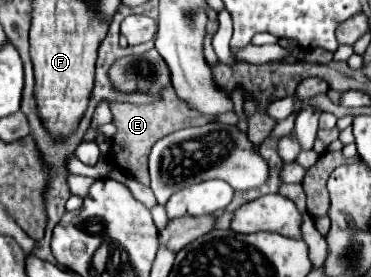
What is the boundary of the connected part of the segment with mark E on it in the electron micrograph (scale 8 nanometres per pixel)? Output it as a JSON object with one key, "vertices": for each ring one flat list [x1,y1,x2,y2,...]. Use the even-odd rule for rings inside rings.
{"vertices":[[167,85,161,95,153,103,143,103,143,105,133,105,133,103,119,103,111,101,109,109,113,113,113,125,117,127,115,137,111,139,111,149,107,153,107,161,113,163,121,173,127,173,129,177,137,179,143,185,149,185,149,173,147,173,147,155,155,141,161,137,179,131,183,127,195,127,195,125,205,125,207,121,219,121,227,123,227,113,217,115,217,117,207,117,199,113,197,109,191,109,185,105,183,99,177,97,173,85]]}

